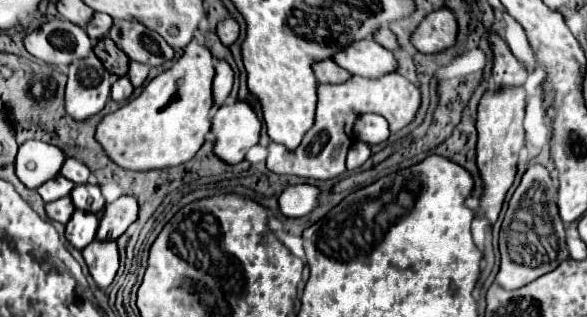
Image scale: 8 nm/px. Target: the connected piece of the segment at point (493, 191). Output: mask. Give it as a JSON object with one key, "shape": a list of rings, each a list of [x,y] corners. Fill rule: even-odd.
{"shape":[[[523,87],[487,91],[479,103],[477,169],[479,169],[481,181],[485,183],[483,197],[479,199],[479,211],[489,221],[489,225],[493,225],[497,221],[505,195],[507,195],[509,187],[513,185],[513,179],[517,173],[517,159],[519,159],[519,151],[523,147],[523,133],[525,133],[523,115],[525,115],[525,89]]]}

